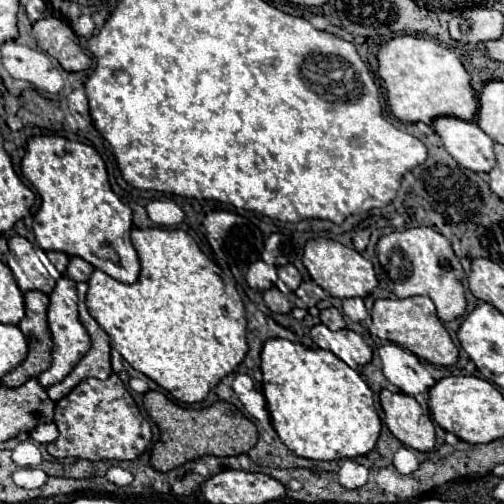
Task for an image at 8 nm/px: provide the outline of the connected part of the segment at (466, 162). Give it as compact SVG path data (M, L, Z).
M439 117L435 119L433 129L443 139L445 149L459 165L477 173L489 173L497 165L493 153L495 141L475 121Z

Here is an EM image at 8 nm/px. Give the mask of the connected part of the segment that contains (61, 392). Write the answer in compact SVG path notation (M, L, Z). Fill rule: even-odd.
M77 283L77 295L79 295L79 319L81 319L81 325L87 329L87 333L91 337L91 349L61 383L47 387L47 395L53 401L59 401L61 397L65 397L73 387L77 387L87 377L107 379L113 373L109 335L97 325L97 321L87 313L87 307L85 307L87 283Z

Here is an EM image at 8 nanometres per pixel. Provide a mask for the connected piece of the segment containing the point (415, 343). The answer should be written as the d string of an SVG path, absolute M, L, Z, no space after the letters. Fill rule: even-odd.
M429 297L377 299L371 309L371 318L372 324L369 331L379 339L397 343L397 345L409 349L411 353L415 353L417 357L433 363L433 365L449 367L457 361L457 347L451 341L443 323L439 321L439 317L435 313L435 305Z

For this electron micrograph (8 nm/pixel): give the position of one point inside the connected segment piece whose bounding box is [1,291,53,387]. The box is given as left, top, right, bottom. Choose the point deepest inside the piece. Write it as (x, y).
(34, 325)

